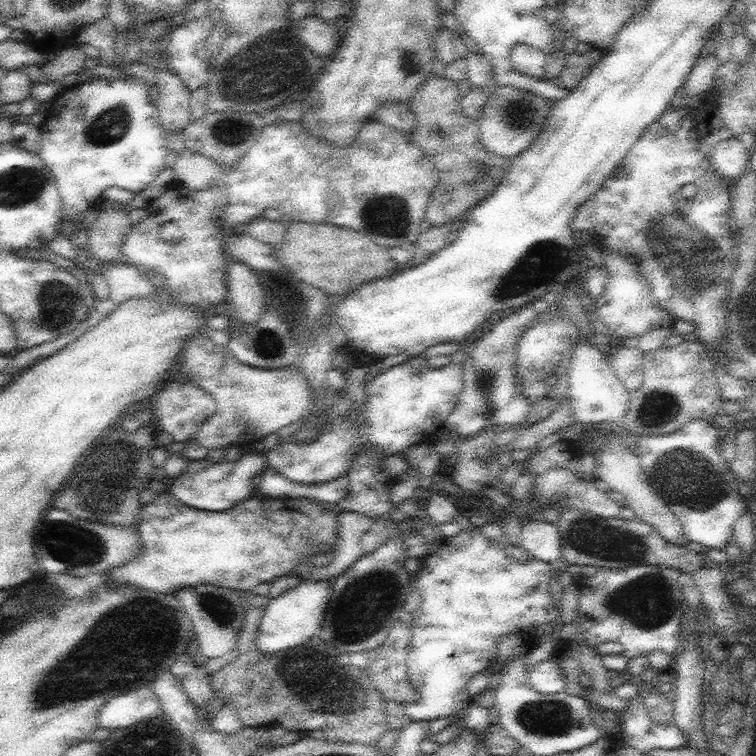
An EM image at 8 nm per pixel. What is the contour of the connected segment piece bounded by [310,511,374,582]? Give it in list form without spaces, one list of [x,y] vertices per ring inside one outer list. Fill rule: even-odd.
[[[340,511],[337,515],[339,531],[332,550],[329,551],[332,560],[322,568],[314,567],[310,580],[335,580],[365,555],[361,540],[374,520],[364,514],[350,511]]]

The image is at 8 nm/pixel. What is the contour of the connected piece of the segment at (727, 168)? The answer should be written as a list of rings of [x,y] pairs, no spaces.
[[[731,137],[720,141],[713,150],[711,156],[712,166],[724,178],[738,180],[749,167],[751,153],[740,141],[740,137]]]

